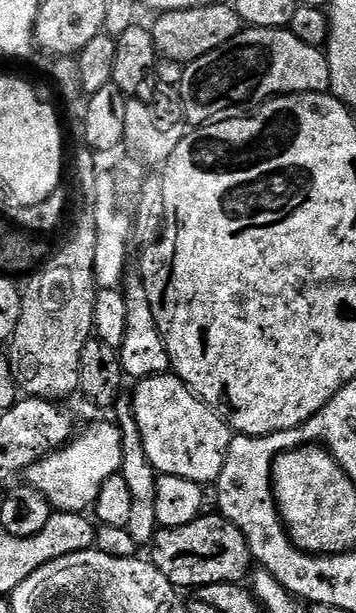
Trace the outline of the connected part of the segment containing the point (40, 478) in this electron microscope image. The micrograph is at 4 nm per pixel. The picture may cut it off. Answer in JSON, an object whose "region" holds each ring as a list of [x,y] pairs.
{"region":[[[93,424],[82,432],[80,429],[62,448],[50,452],[26,468],[23,480],[26,485],[38,491],[53,510],[85,514],[99,498],[103,482],[120,473],[122,460],[121,432],[117,424]]]}

